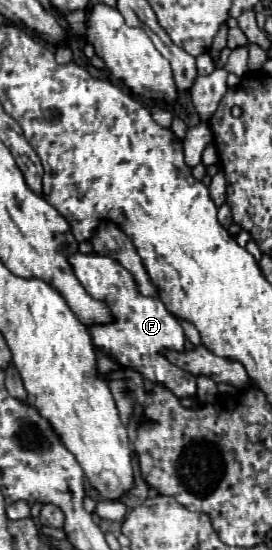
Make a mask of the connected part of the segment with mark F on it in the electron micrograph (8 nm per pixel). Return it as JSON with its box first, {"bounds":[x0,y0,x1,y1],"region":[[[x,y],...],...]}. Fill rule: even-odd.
{"bounds":[70,253,196,397],"region":[[[76,253],[70,257],[70,263],[74,267],[74,273],[78,281],[84,285],[84,289],[100,301],[106,301],[112,315],[114,323],[108,325],[94,325],[90,327],[92,343],[112,355],[122,367],[138,371],[144,379],[152,383],[160,383],[162,387],[170,389],[176,397],[194,397],[196,395],[196,377],[176,365],[172,365],[164,357],[164,349],[177,352],[185,350],[186,337],[182,325],[178,319],[166,309],[160,297],[144,297],[140,291],[136,291],[136,281],[130,271],[126,271],[118,261],[104,257],[104,255],[82,255]]]}

